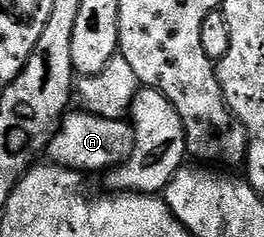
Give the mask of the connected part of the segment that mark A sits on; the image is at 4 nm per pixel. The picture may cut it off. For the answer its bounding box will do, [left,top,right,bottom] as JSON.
[49,111,134,174]

